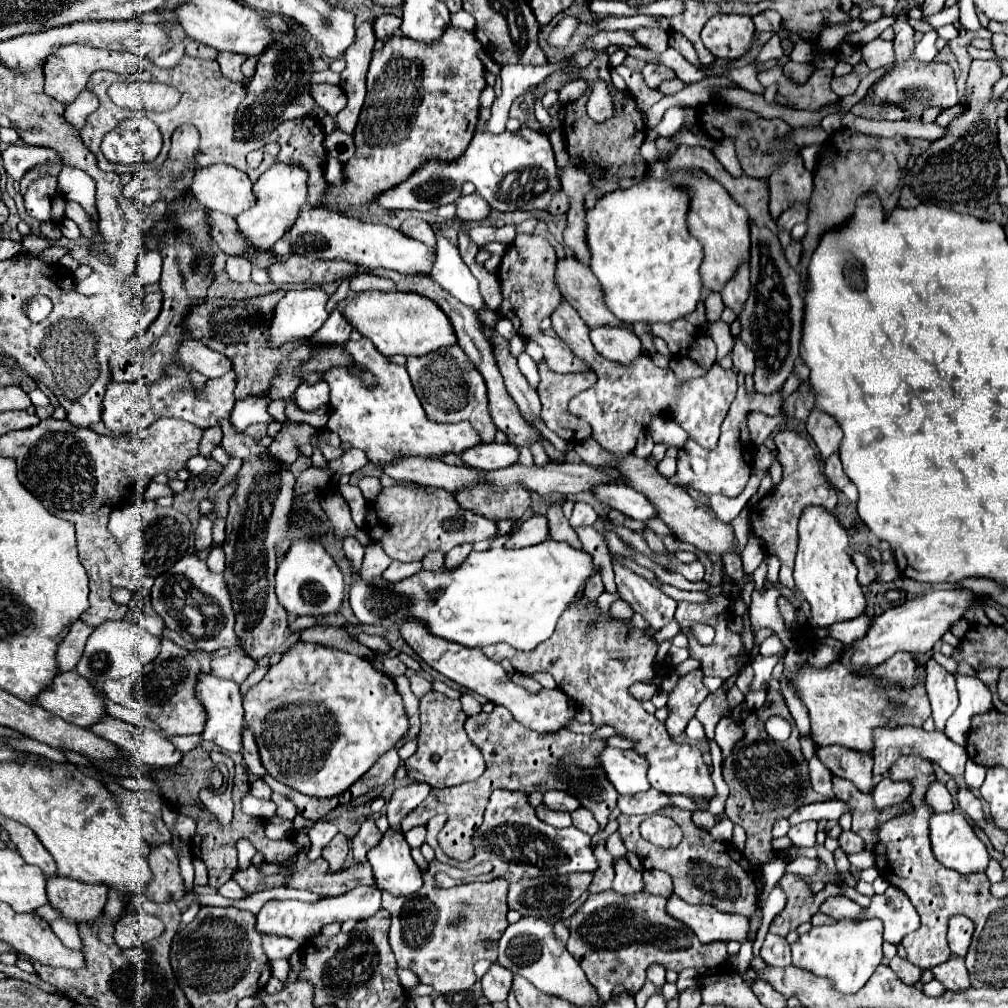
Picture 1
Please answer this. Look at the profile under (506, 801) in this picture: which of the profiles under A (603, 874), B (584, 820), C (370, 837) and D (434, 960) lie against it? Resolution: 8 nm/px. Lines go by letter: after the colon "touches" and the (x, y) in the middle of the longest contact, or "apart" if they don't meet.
A: touches (595, 861)
B: touches (581, 830)
C: apart
D: touches (500, 878)

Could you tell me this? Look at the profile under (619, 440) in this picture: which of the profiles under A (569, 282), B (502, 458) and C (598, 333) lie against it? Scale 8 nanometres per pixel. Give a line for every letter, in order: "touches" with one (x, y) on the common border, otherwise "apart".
A: touches (578, 312)
B: apart
C: touches (605, 356)

